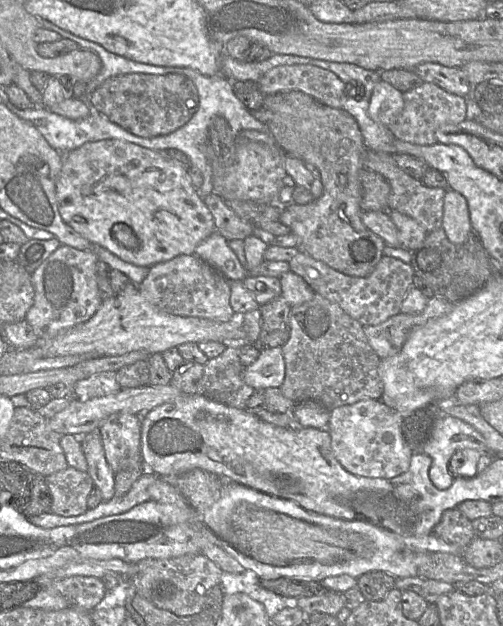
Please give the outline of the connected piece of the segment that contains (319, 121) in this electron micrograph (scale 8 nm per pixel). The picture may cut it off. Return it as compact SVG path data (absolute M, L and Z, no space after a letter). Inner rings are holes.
M289 91L289 92L279 92L276 94L267 95L264 98L263 107L270 111L271 119L267 122L267 126L269 128L270 133L273 135L275 141L277 142L278 146L286 153L290 154L297 159L301 160L304 164L311 164L313 165L320 173L320 179L323 185L323 193L322 195L314 199L312 202L304 205L295 204L294 202L287 203L281 207L280 213L280 221L288 226L291 229L291 233L295 234L299 240L298 248L309 254L316 260L320 260L327 264L328 266L332 267L333 269L344 273L345 275L355 276L355 277L366 277L372 273L374 268L376 267L377 263L382 258L383 250L385 247L384 240L372 232L369 228L367 228L362 220L362 208L361 208L361 200L363 196L363 188L360 181L360 171L363 170L363 153L366 149L362 134L360 132L360 128L358 126L357 121L354 119L352 115L348 112L343 110L342 108L333 108L327 105L324 105L310 95L305 94L301 91Z

